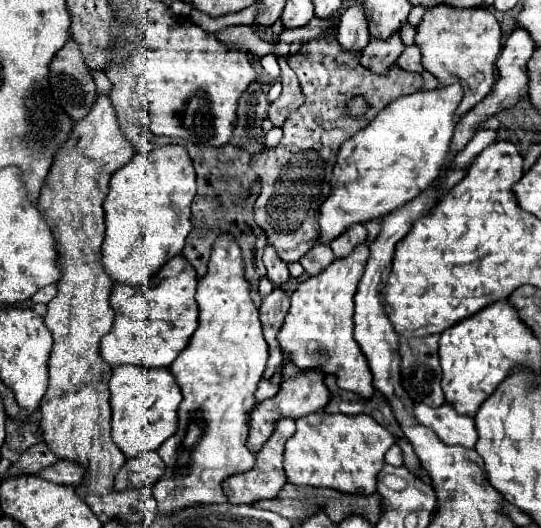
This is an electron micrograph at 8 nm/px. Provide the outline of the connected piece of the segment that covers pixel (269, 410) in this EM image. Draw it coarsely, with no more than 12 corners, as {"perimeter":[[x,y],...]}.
{"perimeter":[[283,367],[273,399],[251,411],[247,447],[257,453],[283,417],[321,413],[331,393],[321,371]]}

